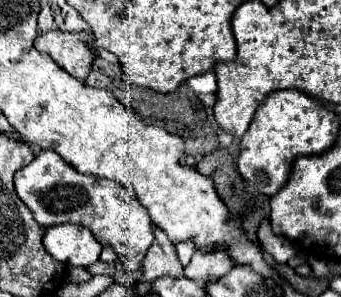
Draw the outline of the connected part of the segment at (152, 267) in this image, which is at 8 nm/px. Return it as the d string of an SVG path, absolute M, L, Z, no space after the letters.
M154 228L156 238L152 248L148 248L146 254L146 266L142 268L146 280L156 280L158 276L170 276L170 278L182 278L184 268L176 256L174 244L166 238L166 234L160 228Z

